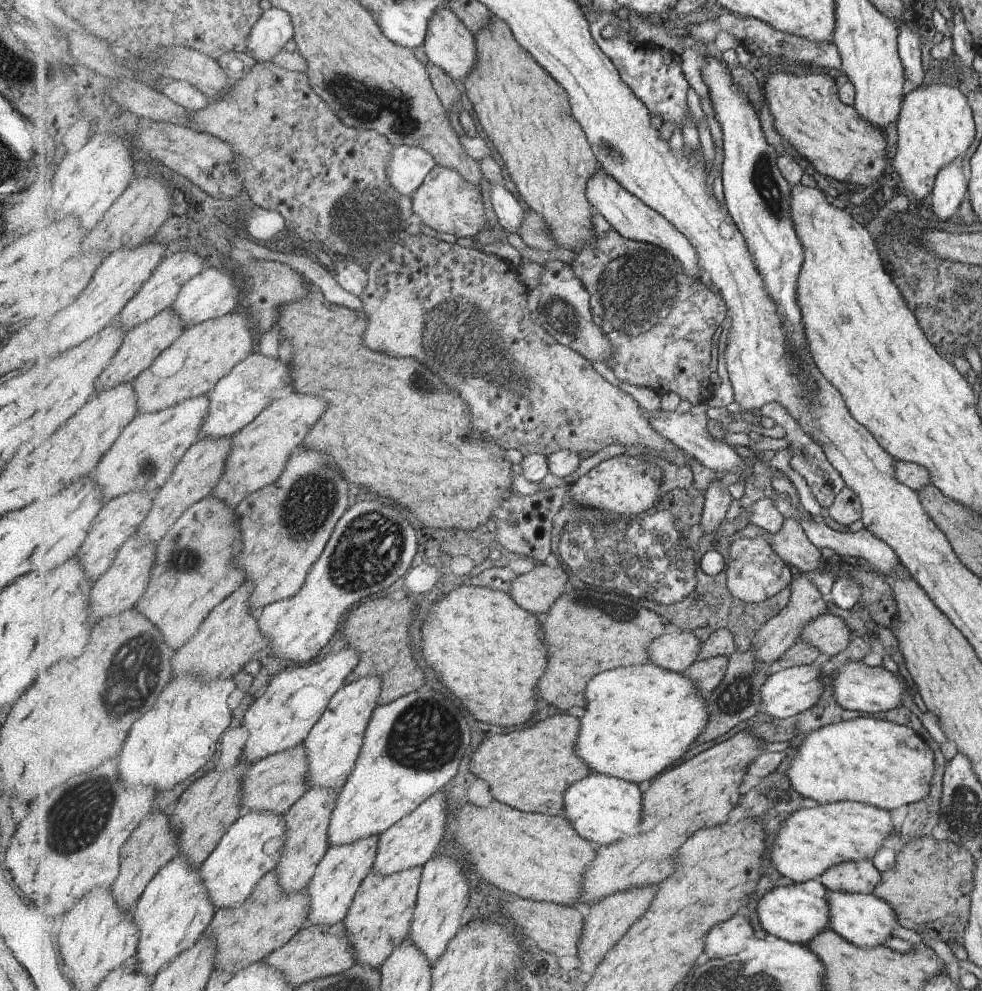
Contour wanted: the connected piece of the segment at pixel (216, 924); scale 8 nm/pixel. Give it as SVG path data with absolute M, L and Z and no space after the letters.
M277 868L268 872L243 904L231 909L218 909L211 924L206 928L206 932L217 940L214 970L219 967L223 971L223 968L233 964L230 973L235 974L249 964L264 961L302 930L307 923L309 910L311 896L307 889L287 892L281 886Z

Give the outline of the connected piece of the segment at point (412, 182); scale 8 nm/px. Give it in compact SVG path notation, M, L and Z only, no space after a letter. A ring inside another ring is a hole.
M401 145L394 147L387 167L390 182L405 196L412 195L437 166L435 158L423 147Z

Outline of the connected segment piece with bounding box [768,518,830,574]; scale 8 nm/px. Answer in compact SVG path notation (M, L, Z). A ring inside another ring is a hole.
M797 518L784 519L780 531L768 535L768 540L787 564L801 572L828 572L830 565L821 555L821 549L812 544Z

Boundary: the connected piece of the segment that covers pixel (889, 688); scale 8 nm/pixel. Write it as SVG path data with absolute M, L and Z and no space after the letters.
M862 661L846 663L837 674L833 673L830 682L833 684L834 697L843 709L857 710L869 715L901 706L901 699L909 689L899 674L892 674L882 665L868 666Z

